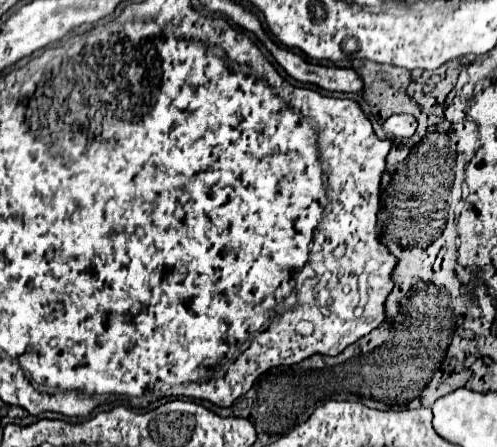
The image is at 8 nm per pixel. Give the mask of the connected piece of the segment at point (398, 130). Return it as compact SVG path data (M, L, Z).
M409 114L391 116L383 122L383 130L391 136L397 136L397 138L411 138L415 134L415 128L417 128L417 122Z

